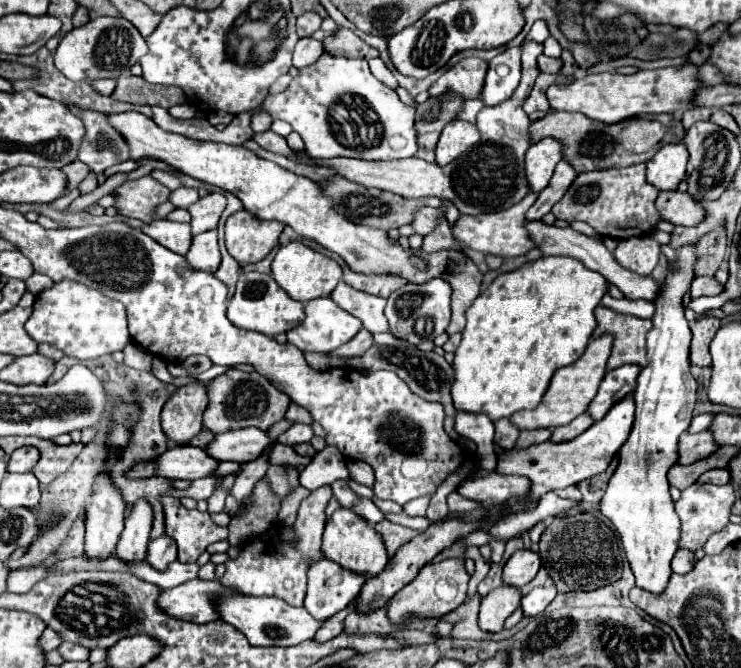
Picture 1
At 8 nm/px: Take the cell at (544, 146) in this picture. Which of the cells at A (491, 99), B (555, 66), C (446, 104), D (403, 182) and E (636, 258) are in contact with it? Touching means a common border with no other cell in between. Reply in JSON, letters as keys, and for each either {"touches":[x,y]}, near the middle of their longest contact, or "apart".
{"A":"apart","B":"apart","C":"apart","D":{"touches":[524,168]},"E":"apart"}

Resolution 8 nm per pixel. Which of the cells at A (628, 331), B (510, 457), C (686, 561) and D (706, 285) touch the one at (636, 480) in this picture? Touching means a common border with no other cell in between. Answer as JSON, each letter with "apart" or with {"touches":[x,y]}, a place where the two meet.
{"A":{"touches":[645,342]},"B":{"touches":[632,423]},"C":{"touches":[671,560]},"D":{"touches":[690,284]}}

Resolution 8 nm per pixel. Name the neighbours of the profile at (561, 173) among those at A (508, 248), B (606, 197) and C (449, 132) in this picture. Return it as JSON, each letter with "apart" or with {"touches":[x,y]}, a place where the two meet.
{"A":{"touches":[529,207]},"B":{"touches":[564,193]},"C":"apart"}

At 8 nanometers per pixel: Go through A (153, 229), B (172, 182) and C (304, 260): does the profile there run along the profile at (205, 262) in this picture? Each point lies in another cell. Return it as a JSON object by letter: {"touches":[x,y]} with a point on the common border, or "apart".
{"A":{"touches":[189,246]},"B":"apart","C":"apart"}

